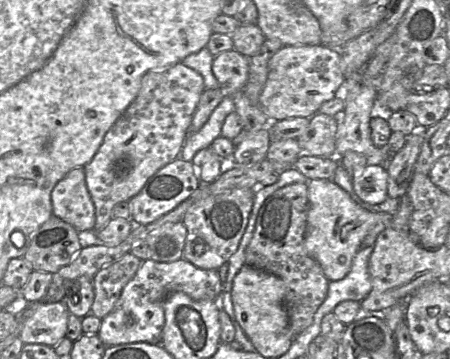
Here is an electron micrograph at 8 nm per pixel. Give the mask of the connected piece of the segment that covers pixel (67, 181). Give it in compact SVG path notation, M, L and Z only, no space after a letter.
M84 167L70 170L51 192L52 215L71 224L78 232L94 236L95 206L87 188Z

